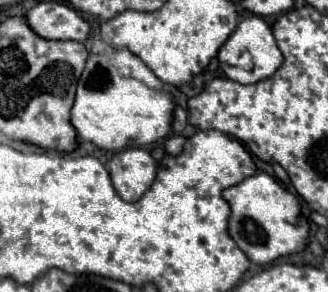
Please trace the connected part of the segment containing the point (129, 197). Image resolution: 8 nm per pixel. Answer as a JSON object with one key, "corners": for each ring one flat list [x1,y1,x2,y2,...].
{"corners":[[128,148,114,154,108,168,116,194,126,202,140,200,156,178,156,162,142,148]]}

